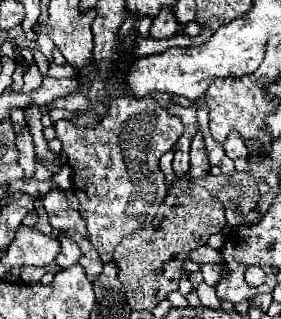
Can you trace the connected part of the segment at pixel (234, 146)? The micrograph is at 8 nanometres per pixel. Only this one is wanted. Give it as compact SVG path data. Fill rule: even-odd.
M239 134L227 136L225 142L223 142L223 148L225 148L225 156L229 156L231 160L247 158L247 148L243 144L243 138L239 138Z

